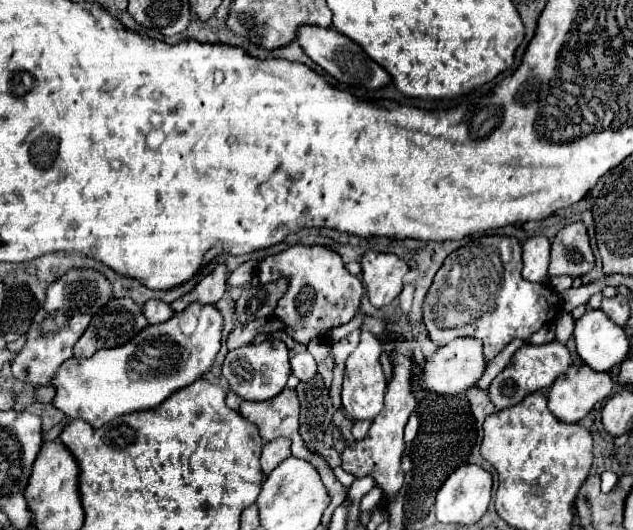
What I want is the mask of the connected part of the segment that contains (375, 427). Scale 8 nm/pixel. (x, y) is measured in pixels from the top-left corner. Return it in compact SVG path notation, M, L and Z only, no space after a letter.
M398 336L394 340L394 356L392 356L394 378L388 384L388 392L384 398L384 410L380 410L380 414L372 420L368 434L362 440L348 444L342 452L342 468L346 472L354 474L356 478L362 478L362 476L374 478L376 486L382 490L382 506L384 508L398 496L398 492L404 484L404 470L400 468L402 454L404 454L402 432L404 432L404 426L406 426L412 410L416 408L416 400L412 396L412 384L410 384L410 368L412 368L410 356L412 356L410 342L404 340L402 336Z

